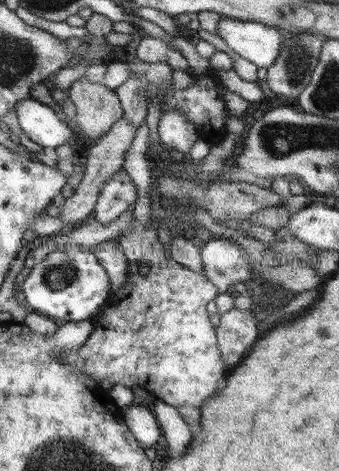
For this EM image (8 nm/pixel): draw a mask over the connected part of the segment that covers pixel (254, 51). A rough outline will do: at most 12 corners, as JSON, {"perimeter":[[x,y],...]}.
{"perimeter":[[221,16],[226,48],[258,68],[281,55],[266,24]]}

